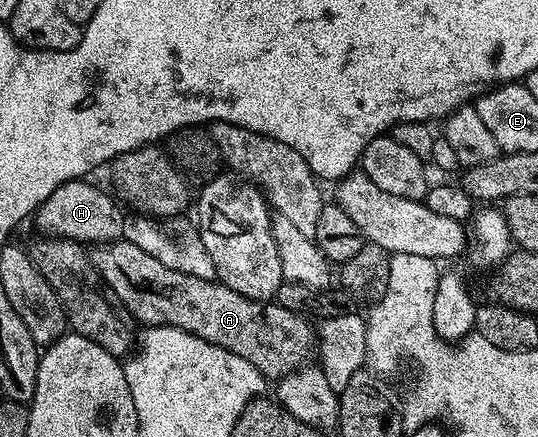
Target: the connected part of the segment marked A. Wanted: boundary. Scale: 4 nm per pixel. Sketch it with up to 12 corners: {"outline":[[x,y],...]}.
{"outline":[[129,238],[89,249],[142,326],[196,334],[267,378],[311,359],[303,313],[169,268]]}

